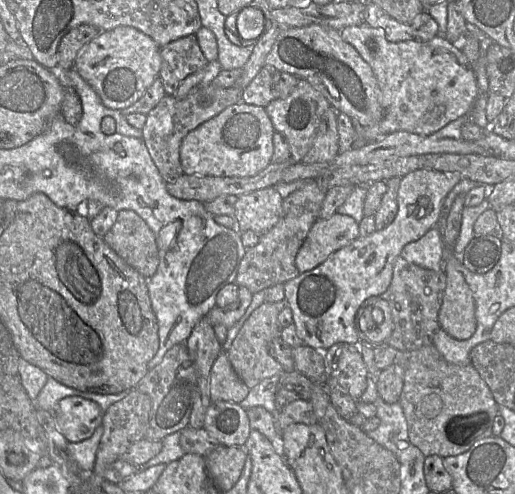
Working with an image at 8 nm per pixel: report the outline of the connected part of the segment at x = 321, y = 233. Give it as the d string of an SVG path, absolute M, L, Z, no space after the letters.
M335 213L328 219L318 219L296 255L299 272L316 268L331 254L357 238L359 223L349 215Z

